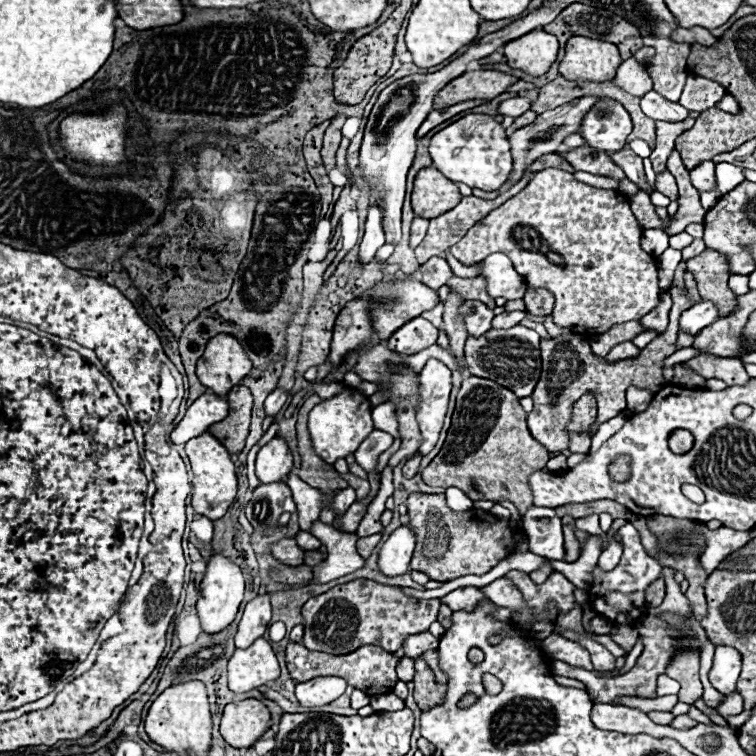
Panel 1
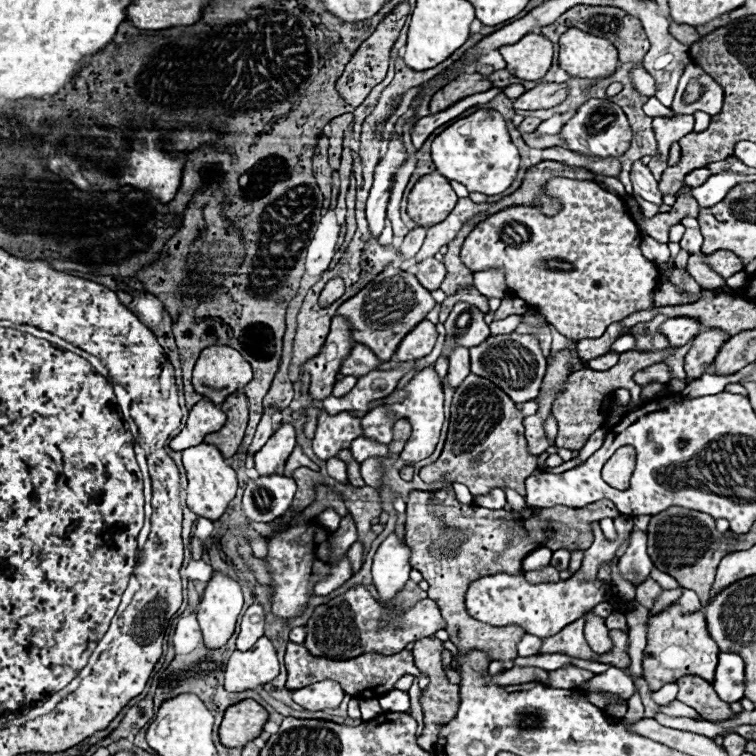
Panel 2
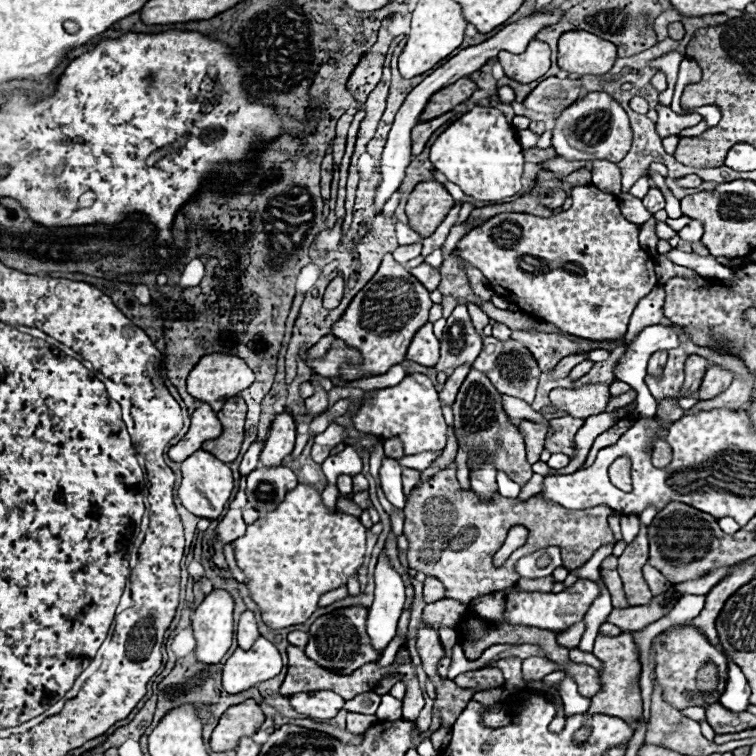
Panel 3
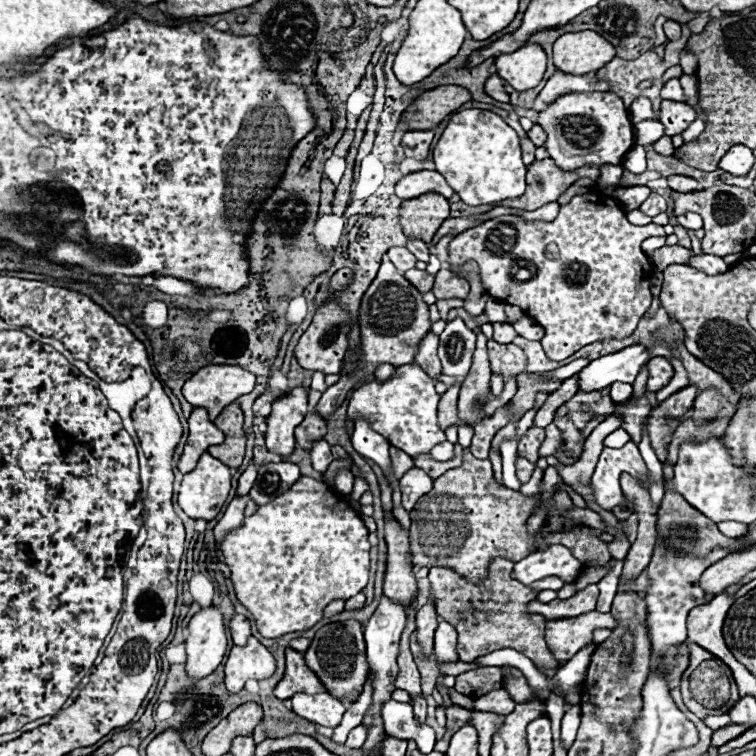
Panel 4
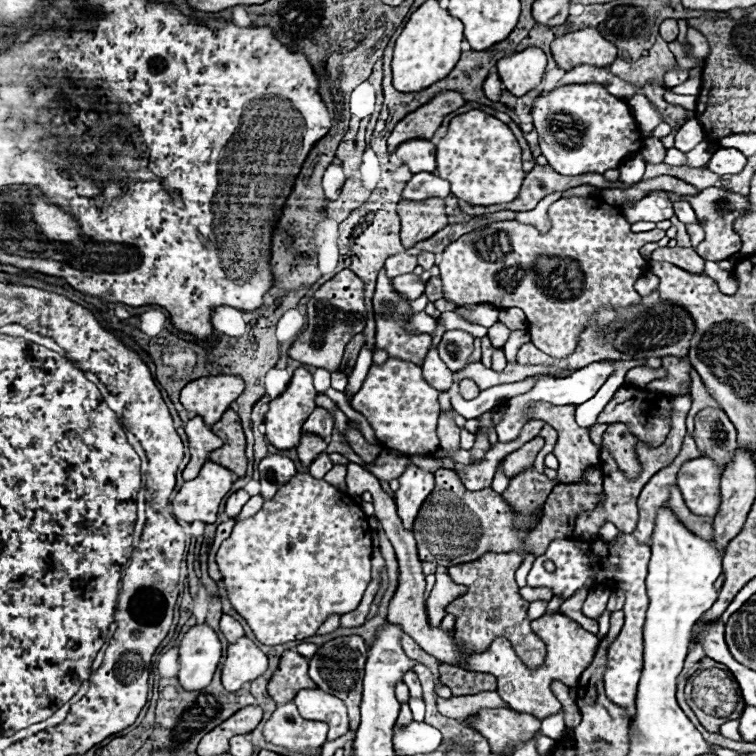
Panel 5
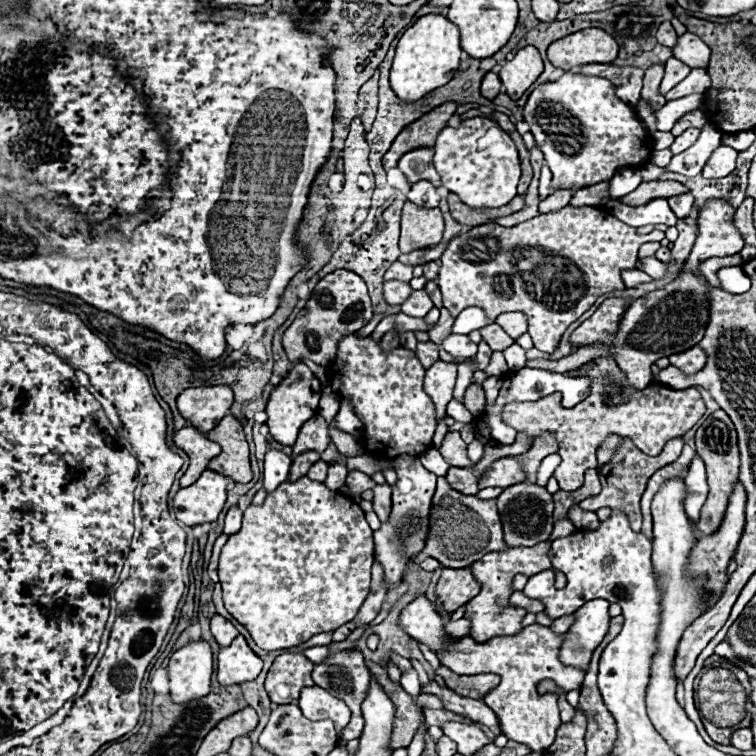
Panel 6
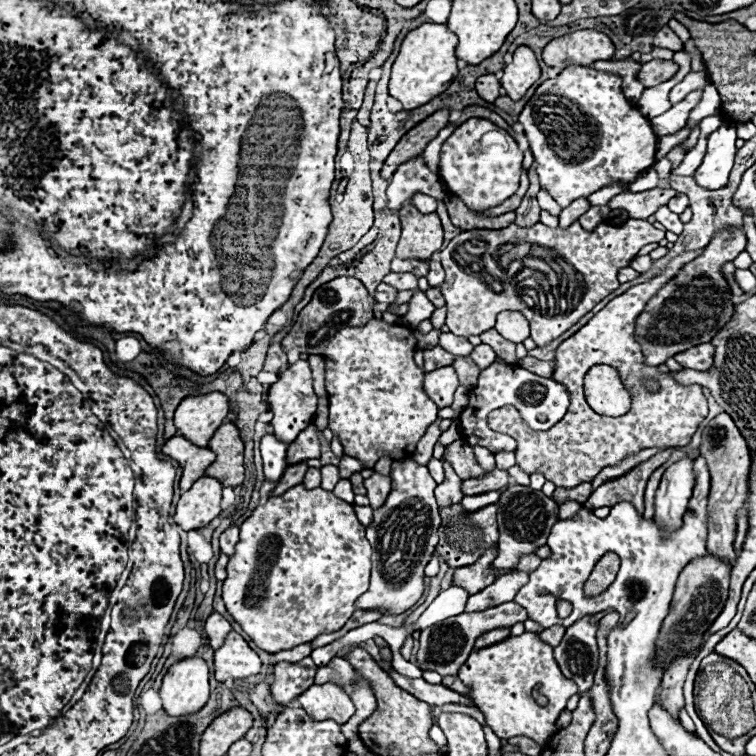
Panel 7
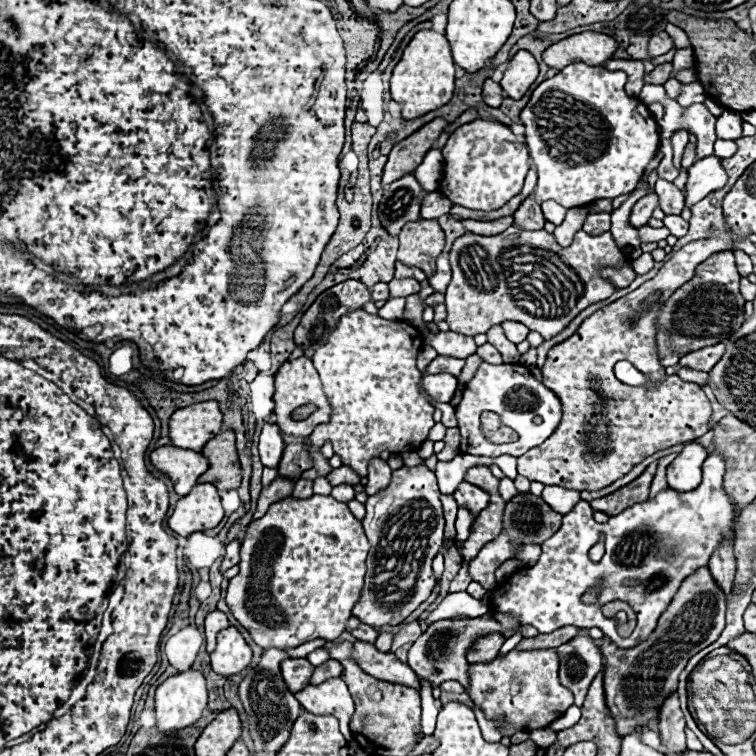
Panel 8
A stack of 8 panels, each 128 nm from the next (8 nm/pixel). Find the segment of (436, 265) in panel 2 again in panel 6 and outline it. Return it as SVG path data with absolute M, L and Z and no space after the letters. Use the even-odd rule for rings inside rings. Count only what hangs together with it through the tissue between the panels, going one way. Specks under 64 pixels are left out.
M396 280L384 282L384 300L386 300L386 304L390 304L390 306L402 304L410 294L412 294L410 284L402 284L402 282L396 282Z

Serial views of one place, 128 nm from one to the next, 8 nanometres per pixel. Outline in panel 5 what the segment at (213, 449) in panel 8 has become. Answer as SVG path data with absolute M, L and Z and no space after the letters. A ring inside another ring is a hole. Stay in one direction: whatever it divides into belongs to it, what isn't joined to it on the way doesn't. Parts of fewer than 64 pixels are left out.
M226 410L220 422L212 426L214 434L224 440L224 446L210 454L210 462L218 462L220 466L230 468L238 478L246 476L246 438L242 432L240 416L234 410Z

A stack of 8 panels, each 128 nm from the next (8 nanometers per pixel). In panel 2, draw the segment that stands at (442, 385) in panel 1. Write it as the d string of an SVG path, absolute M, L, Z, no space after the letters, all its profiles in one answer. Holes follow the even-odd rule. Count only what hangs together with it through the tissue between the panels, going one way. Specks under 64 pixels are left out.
M424 368L402 390L396 390L384 398L384 406L388 406L390 414L394 416L394 422L396 422L396 418L406 418L412 426L412 434L402 450L402 460L406 460L406 462L420 462L436 450L436 444L440 438L440 428L444 422L444 412L442 412L444 392L438 382L440 382L440 378L438 378L436 370Z

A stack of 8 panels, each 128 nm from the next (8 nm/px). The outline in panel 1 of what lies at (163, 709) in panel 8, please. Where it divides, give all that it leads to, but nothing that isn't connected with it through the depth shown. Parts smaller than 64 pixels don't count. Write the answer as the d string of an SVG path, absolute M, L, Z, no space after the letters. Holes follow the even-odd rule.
M218 554L210 556L208 568L204 572L204 580L200 582L200 598L196 602L202 630L206 634L218 634L218 630L224 630L226 626L230 626L236 618L242 598L244 598L244 576L240 568L224 556L218 556Z

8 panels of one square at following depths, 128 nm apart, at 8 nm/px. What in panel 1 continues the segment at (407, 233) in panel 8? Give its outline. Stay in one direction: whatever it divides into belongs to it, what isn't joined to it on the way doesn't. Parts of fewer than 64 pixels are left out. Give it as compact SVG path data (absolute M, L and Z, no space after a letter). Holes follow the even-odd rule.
M434 166L418 172L412 190L412 210L420 218L438 218L460 202L458 186L442 176Z

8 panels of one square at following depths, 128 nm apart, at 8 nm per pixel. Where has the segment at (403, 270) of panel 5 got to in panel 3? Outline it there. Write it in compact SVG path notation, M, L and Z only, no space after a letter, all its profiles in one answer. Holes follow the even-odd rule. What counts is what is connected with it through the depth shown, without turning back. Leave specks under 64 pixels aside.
M412 244L412 246L398 246L392 254L394 254L394 260L396 260L398 264L406 264L406 262L410 262L412 258L420 256L420 250L422 250L420 244Z

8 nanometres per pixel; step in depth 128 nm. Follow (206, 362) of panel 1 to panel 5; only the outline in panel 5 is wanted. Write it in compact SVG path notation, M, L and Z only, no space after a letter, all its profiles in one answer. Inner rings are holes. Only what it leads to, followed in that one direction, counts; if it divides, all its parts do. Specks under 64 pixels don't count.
M210 376L188 382L180 392L180 402L188 412L202 416L206 426L222 418L230 404L242 394L244 382L238 376Z

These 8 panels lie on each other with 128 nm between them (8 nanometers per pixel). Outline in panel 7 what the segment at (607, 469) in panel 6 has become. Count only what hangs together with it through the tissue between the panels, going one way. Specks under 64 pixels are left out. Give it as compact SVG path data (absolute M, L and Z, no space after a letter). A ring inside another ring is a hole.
M664 450L656 456L652 456L650 460L642 462L634 470L630 470L626 476L606 482L598 490L594 490L594 494L590 494L590 498L584 502L584 506L590 510L596 510L596 508L614 506L614 504L626 500L626 502L634 502L638 512L644 512L646 482L650 478L650 474L670 458L670 454L672 454L672 450Z

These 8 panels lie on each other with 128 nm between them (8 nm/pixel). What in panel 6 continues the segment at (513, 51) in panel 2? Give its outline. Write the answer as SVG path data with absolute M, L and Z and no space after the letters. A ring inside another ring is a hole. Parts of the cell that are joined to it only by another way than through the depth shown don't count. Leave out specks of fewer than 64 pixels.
M534 46L520 48L512 60L508 60L500 70L500 80L506 88L506 94L512 100L520 100L522 94L536 82L536 78L542 74L544 64Z

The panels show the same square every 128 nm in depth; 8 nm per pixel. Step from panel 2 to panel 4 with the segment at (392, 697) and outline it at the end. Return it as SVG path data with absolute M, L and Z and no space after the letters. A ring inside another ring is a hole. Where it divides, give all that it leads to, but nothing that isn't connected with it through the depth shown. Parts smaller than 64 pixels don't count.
M396 700L386 702L382 710L382 720L388 736L414 740L422 754L428 754L434 750L434 744L436 744L434 728L418 722L408 702L396 702Z

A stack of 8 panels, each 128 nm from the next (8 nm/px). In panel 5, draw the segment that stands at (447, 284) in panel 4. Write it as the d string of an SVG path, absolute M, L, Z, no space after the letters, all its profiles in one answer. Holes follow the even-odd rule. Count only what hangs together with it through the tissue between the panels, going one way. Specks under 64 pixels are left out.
M434 276L434 278L430 278L430 280L426 282L426 290L424 290L424 294L428 296L430 302L436 302L436 300L442 298L442 282L440 282L438 276Z

